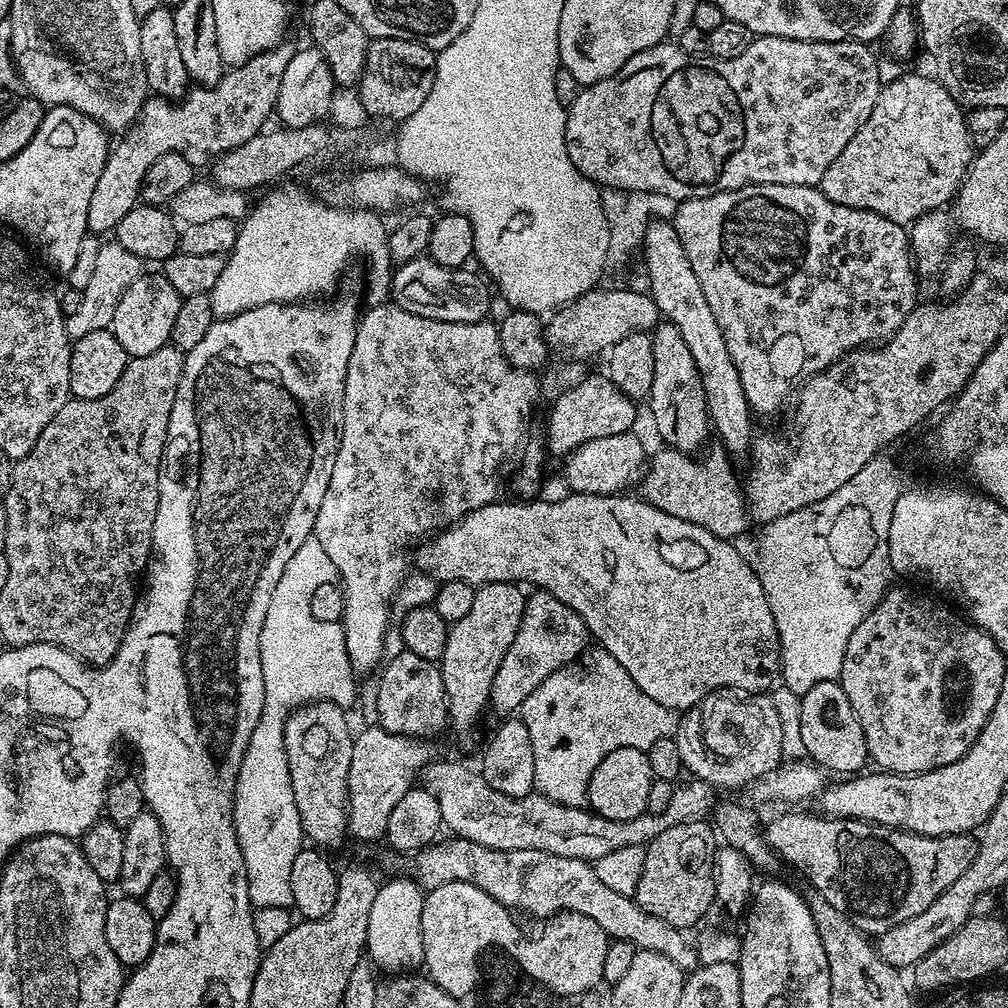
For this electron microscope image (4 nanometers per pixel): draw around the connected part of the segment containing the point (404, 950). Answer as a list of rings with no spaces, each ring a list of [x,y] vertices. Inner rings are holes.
[[[415,879],[392,880],[376,889],[374,906],[370,906],[370,926],[366,956],[384,974],[412,974],[423,965],[422,902],[424,892]]]

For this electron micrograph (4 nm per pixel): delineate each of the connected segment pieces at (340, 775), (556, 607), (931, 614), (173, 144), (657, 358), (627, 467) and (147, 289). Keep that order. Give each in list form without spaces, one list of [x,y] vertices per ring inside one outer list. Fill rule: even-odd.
[[[316,700],[313,704],[304,704],[301,708],[295,708],[288,715],[288,720],[284,723],[284,753],[286,754],[286,762],[290,766],[290,786],[294,790],[294,802],[298,806],[298,814],[300,821],[304,827],[305,837],[313,845],[319,846],[321,849],[329,850],[328,848],[336,848],[343,842],[344,836],[349,835],[348,831],[348,775],[350,774],[350,758],[352,757],[352,742],[350,731],[346,726],[345,709],[340,708],[334,702],[329,700]]]
[[[536,590],[531,594],[533,596],[529,595],[527,597],[524,606],[524,613],[522,614],[522,622],[520,623],[518,634],[514,634],[514,642],[510,646],[510,650],[506,650],[506,658],[502,658],[502,666],[498,666],[498,674],[492,683],[492,699],[490,701],[491,711],[494,710],[496,712],[508,712],[504,714],[515,713],[526,702],[526,698],[530,698],[530,694],[534,694],[534,690],[538,690],[538,686],[542,686],[546,682],[546,678],[550,678],[555,674],[555,672],[567,669],[569,665],[571,665],[568,664],[571,662],[571,660],[577,659],[576,661],[579,661],[581,657],[585,655],[586,649],[584,649],[584,647],[586,647],[587,644],[590,644],[588,628],[584,625],[584,620],[582,618],[578,618],[578,614],[574,614],[574,610],[570,610],[570,606],[566,606],[562,602],[558,602],[558,598],[554,598],[549,592]]]
[[[897,586],[890,587],[878,602],[878,606],[874,606],[874,610],[870,610],[870,614],[866,614],[866,618],[860,623],[858,630],[854,630],[854,634],[850,634],[850,642],[846,642],[846,654],[842,658],[842,670],[838,681],[846,698],[850,698],[850,706],[854,706],[854,714],[858,714],[862,734],[866,734],[866,746],[871,763],[877,769],[886,772],[913,776],[923,772],[932,772],[935,768],[942,766],[950,766],[950,762],[958,762],[958,758],[962,758],[970,750],[970,746],[978,738],[978,734],[982,734],[982,730],[990,718],[990,712],[994,710],[994,702],[998,702],[998,692],[1002,690],[1002,678],[1006,675],[1004,660],[1006,660],[1005,653],[1000,651],[994,638],[987,636],[982,629],[969,622],[963,615],[955,616],[950,609],[939,608],[938,605],[923,600],[916,592],[907,592],[906,589],[897,588]]]
[[[281,46],[258,54],[245,64],[225,71],[224,77],[213,88],[193,87],[179,102],[149,95],[138,123],[121,139],[125,140],[117,148],[115,145],[109,151],[102,174],[98,174],[98,186],[94,186],[94,194],[90,194],[89,233],[115,233],[118,222],[122,222],[140,200],[140,187],[142,178],[146,178],[146,170],[150,170],[162,154],[180,152],[186,162],[208,166],[265,131],[267,124],[264,123],[276,107],[282,70],[286,70],[292,53],[291,47]]]
[[[667,322],[657,323],[651,329],[654,360],[654,382],[650,382],[650,394],[646,405],[652,411],[652,420],[656,423],[656,432],[664,439],[663,443],[680,452],[691,453],[704,439],[710,436],[710,421],[706,394],[702,390],[702,378],[698,374],[698,366],[694,366],[694,358],[682,334],[678,334],[678,326]]]
[[[635,431],[610,434],[610,438],[594,438],[568,452],[564,464],[564,476],[572,492],[584,492],[595,496],[623,493],[632,483],[639,481],[646,471],[644,444]]]
[[[145,274],[126,286],[126,294],[122,294],[122,299],[114,310],[110,330],[114,338],[122,342],[122,350],[126,350],[129,358],[154,354],[154,350],[171,341],[171,331],[178,317],[181,301],[178,290],[174,290],[170,282],[166,282],[163,274]]]

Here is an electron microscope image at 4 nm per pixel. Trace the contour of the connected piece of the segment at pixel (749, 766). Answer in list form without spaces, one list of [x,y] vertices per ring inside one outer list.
[[[713,694],[699,705],[700,736],[709,756],[700,761],[689,759],[687,771],[706,784],[720,788],[744,788],[755,785],[763,776],[769,776],[782,764],[782,722],[778,722],[778,710],[774,710],[771,699],[764,694]]]

